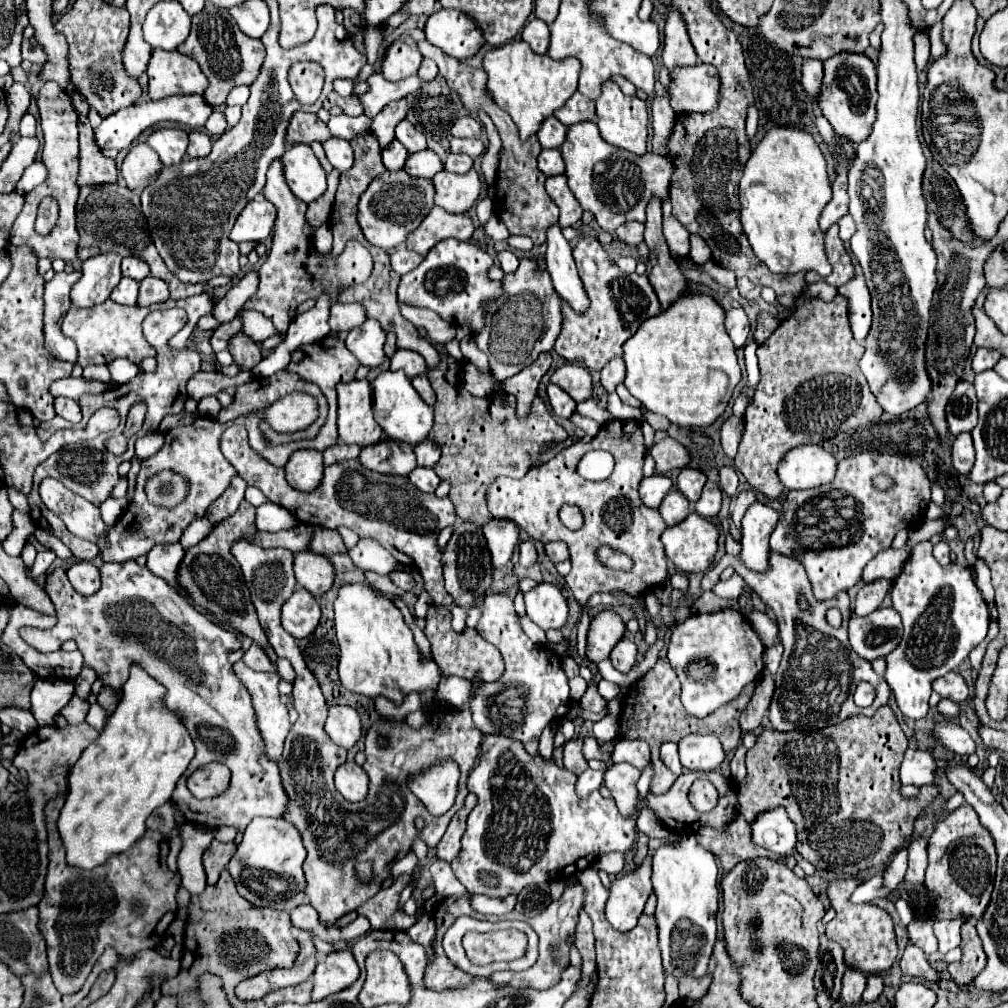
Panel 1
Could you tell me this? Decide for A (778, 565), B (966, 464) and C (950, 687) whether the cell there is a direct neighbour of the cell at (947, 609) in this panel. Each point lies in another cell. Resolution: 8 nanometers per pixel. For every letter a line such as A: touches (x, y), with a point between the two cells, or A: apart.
A: touches (887, 683)
B: apart
C: touches (941, 676)

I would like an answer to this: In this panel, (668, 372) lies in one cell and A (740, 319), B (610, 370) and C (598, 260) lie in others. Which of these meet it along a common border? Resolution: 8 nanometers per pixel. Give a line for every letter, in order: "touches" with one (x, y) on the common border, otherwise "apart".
A: touches (727, 331)
B: touches (625, 368)
C: touches (637, 329)

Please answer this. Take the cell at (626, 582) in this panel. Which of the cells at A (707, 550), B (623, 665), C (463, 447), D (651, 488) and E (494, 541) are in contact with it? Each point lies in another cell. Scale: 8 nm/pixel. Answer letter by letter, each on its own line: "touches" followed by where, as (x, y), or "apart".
A: touches (663, 545)
B: apart
C: touches (504, 476)
D: touches (641, 497)
E: touches (508, 520)

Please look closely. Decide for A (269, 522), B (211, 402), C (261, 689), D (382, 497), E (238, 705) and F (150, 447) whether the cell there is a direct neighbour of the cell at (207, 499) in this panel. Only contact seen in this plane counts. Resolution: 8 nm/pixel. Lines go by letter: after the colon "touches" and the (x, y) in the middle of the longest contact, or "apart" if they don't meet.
A: apart
B: touches (206, 416)
C: apart
D: touches (224, 454)
E: touches (120, 562)
F: touches (157, 451)

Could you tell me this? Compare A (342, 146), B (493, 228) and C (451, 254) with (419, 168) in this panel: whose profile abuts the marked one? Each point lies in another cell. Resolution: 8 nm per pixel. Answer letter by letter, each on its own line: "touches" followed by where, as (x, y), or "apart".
A: apart
B: apart
C: apart

